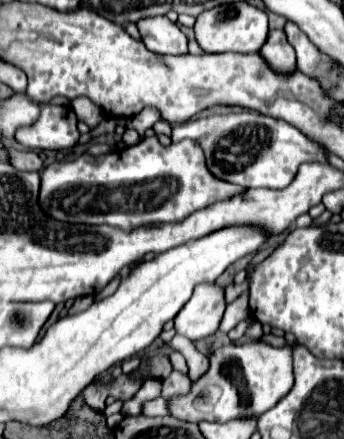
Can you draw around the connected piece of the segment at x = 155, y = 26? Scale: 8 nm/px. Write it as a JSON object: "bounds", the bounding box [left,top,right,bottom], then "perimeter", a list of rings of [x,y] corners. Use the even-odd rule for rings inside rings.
{"bounds":[136,16,186,54],"perimeter":[[[146,16],[136,22],[142,42],[156,54],[186,54],[186,36],[178,24],[170,22],[166,16]]]}

